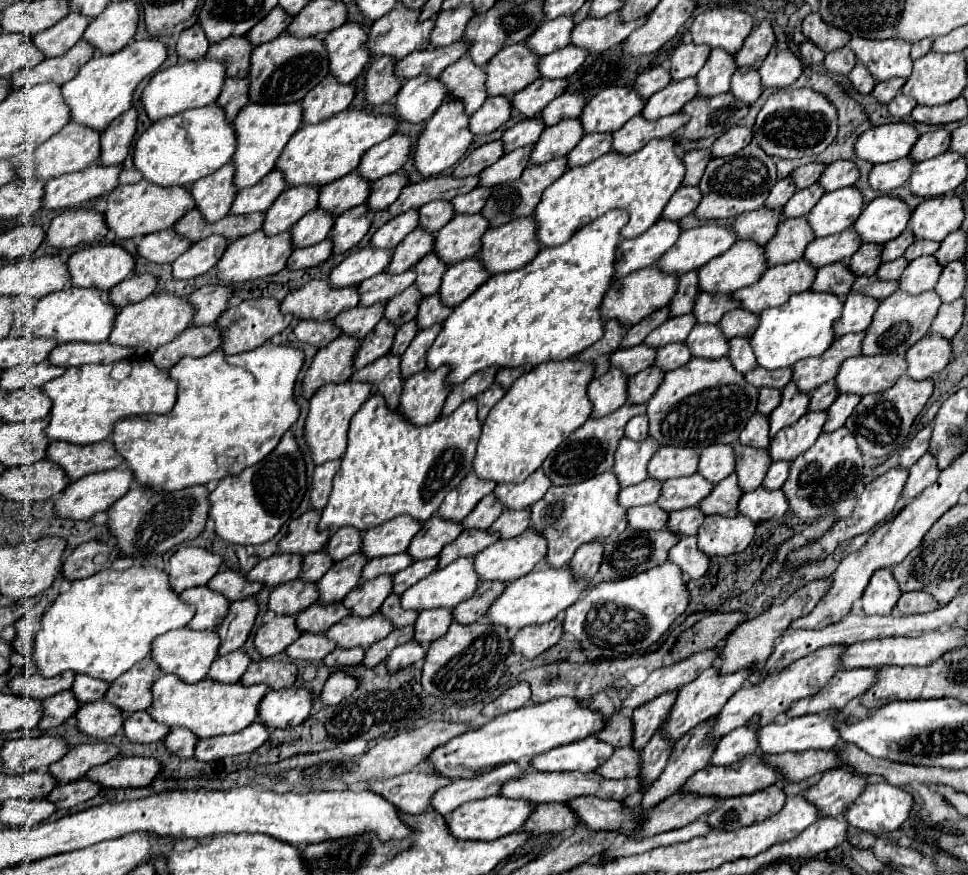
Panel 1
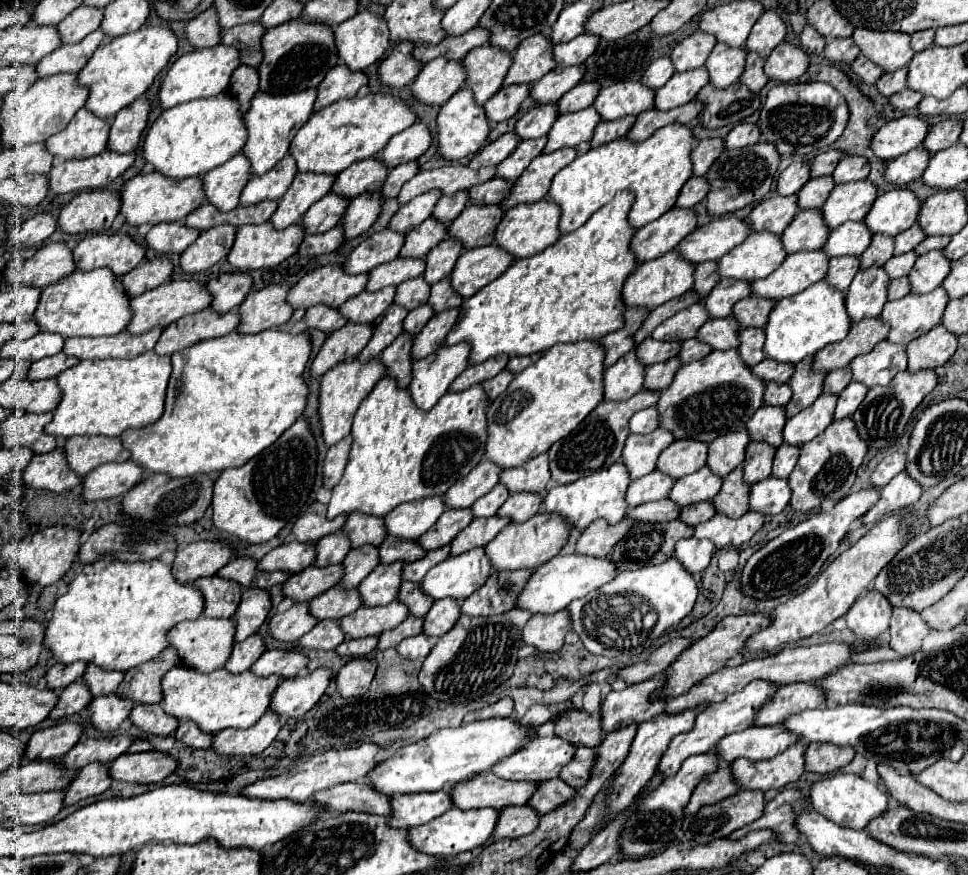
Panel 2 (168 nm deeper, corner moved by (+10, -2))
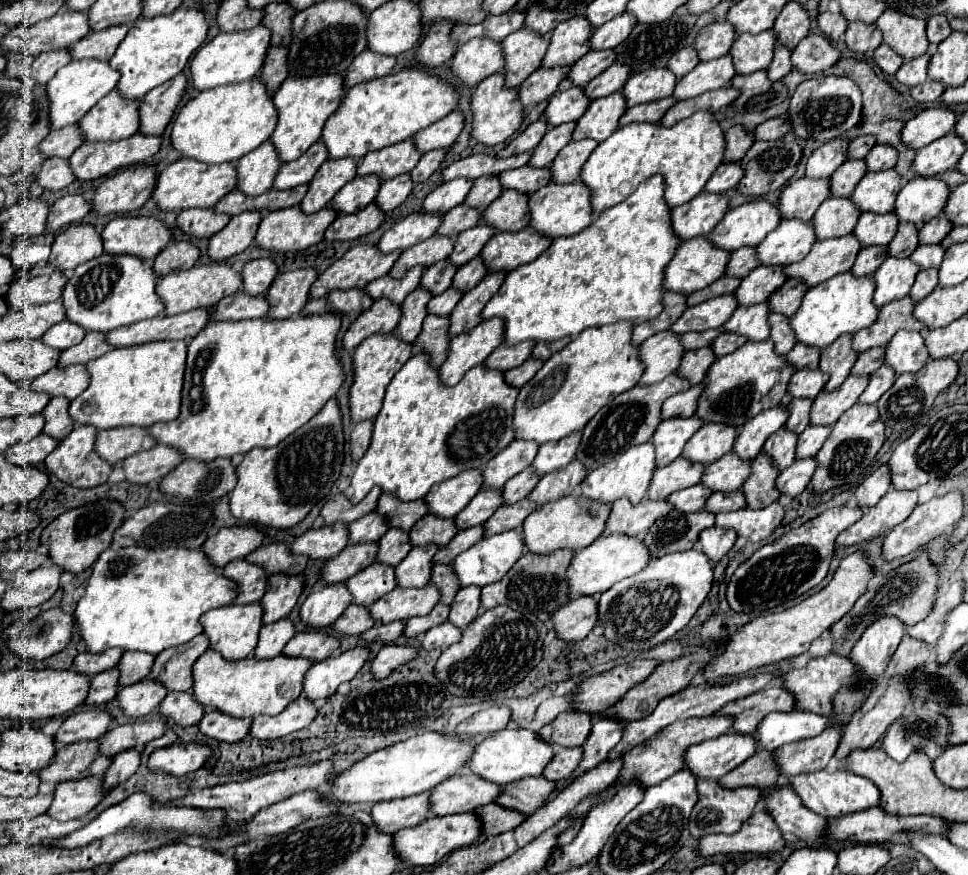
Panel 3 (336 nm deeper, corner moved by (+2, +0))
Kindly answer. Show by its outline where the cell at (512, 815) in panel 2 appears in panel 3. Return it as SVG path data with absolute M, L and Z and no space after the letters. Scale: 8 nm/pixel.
M488 803L486 807L478 807L478 811L474 811L474 813L478 815L478 819L482 823L482 835L484 837L512 831L526 819L526 815L498 807L496 803Z

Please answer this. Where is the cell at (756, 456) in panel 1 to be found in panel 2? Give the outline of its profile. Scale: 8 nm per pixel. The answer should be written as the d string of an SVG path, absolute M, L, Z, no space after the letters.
M748 443L746 457L744 457L744 463L742 463L744 481L748 485L770 477L774 453L776 453L776 449L768 443Z

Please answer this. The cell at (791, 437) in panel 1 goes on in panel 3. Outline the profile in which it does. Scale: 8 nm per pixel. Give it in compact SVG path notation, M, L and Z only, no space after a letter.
M848 375L848 379L834 391L822 391L814 399L810 411L810 425L834 425L840 415L850 409L868 385L868 375Z

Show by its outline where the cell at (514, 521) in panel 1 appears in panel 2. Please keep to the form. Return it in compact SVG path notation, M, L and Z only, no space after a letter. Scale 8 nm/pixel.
M538 493L510 495L506 499L506 503L498 509L496 515L498 517L510 517L512 523L524 523L540 511L540 503L542 503L542 495L538 495Z

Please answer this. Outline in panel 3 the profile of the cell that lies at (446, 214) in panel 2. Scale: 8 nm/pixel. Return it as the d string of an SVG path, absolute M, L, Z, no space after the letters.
M484 175L474 181L474 187L468 193L464 203L470 207L476 207L476 209L486 209L494 199L500 197L502 191L504 191L504 187L502 187L502 183L498 183L498 175Z

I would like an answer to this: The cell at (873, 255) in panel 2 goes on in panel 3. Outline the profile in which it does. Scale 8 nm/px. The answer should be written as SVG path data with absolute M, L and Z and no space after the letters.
M900 223L896 237L890 243L892 257L910 257L918 247L918 227L914 223Z

